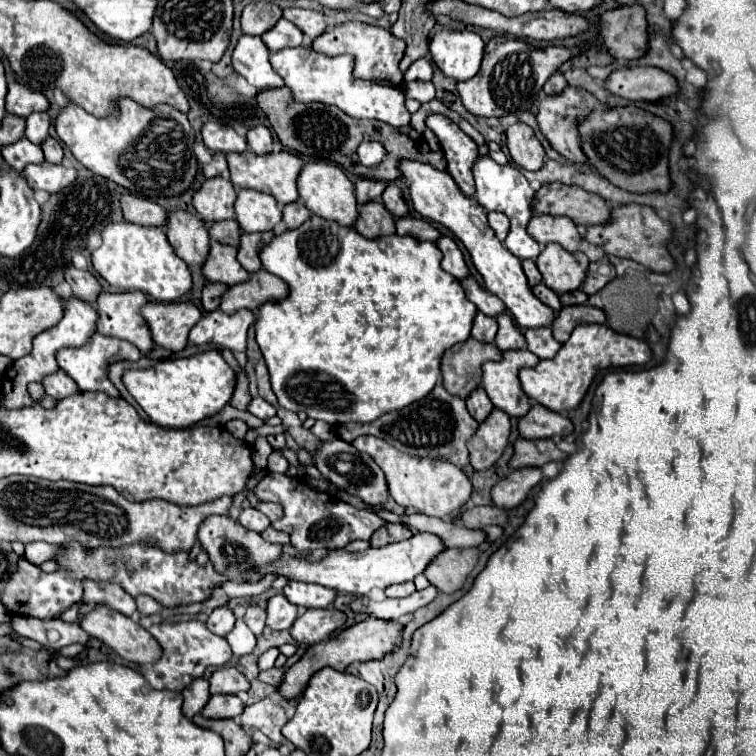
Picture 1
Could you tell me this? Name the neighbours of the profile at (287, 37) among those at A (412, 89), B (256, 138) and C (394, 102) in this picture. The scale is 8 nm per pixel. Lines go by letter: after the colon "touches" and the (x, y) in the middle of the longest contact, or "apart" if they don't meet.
A: apart
B: apart
C: touches (285, 47)

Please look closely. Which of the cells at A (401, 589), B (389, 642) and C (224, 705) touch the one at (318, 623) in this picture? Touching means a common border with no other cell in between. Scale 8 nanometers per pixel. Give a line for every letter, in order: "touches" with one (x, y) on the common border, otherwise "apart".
A: apart
B: touches (319, 642)
C: apart

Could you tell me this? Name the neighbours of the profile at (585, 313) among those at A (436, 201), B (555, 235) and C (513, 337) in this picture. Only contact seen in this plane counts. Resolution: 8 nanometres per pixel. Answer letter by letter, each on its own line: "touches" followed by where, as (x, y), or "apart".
A: touches (554, 320)
B: apart
C: apart

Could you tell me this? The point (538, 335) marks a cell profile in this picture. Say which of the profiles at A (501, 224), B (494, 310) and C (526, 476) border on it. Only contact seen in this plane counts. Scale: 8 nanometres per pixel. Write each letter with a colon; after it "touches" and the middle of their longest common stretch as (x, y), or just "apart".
A: apart
B: apart
C: apart

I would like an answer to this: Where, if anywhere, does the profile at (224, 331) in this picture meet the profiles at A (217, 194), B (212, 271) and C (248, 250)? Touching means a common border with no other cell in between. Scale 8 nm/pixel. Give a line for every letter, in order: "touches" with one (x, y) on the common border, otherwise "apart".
A: apart
B: apart
C: apart

